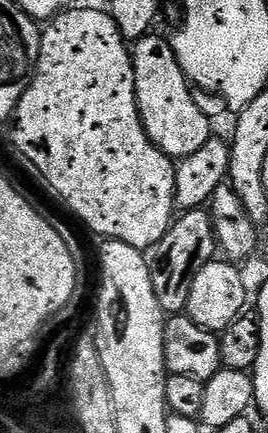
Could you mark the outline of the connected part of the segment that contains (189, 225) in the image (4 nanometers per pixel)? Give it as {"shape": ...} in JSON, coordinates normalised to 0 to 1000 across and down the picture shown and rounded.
{"shape":[[[761,478],[679,487],[631,520],[601,557],[575,573],[552,575],[563,661],[578,667],[578,691],[619,725],[687,723],[728,633],[743,633],[743,624],[757,624],[757,614],[772,614],[813,582],[799,501]]]}

